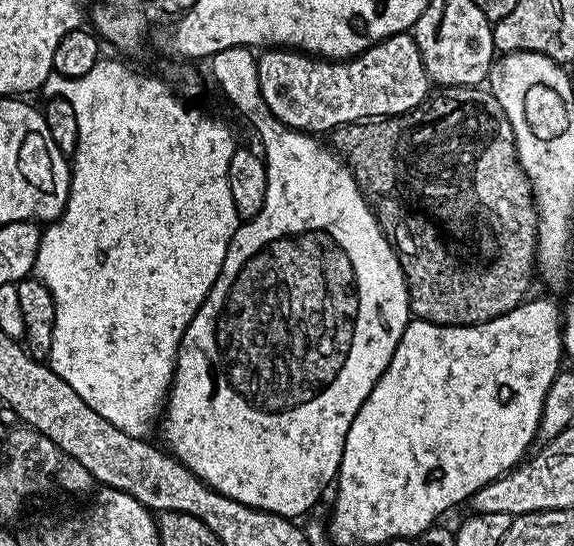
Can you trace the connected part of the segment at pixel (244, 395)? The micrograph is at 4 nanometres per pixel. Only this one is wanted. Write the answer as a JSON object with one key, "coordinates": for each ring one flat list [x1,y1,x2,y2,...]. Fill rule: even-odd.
{"coordinates":[[233,46,232,48,224,48,224,52,216,52,213,58,209,59,208,66,210,66,210,74,214,77,216,85,222,89,222,94,243,114,244,117,250,121,250,126,256,133,262,137,262,146,260,145,261,153,264,155,266,163,266,171,268,172,268,188,264,196,264,208,260,208,260,212,256,212,254,218,245,219,231,233,230,247,228,252,222,256,222,267,220,268,220,276,214,278,214,287,208,292,208,296,204,300,204,304,196,312,196,316,188,324,188,328,182,337,182,343,178,346,178,361,174,364,174,379,170,381,170,393,166,395,166,405,164,413,160,418,160,427,162,426,162,438,165,449,169,451,173,457,177,458,179,462,188,467,198,479,206,482,216,492,220,492,224,496,228,496,232,500,236,500,245,506,251,506,257,510,266,510,270,514,278,514,282,518,291,520,301,519,301,514,306,514,318,502,318,497,322,494,322,489,326,485,333,483,338,476,338,469,340,468,340,460,344,452,344,440,348,436,348,428,352,424,352,420,356,416,356,412,360,412,360,408,364,404,364,400,372,392,372,388,380,380,380,376,384,372,384,368,388,368,388,364,392,360,392,352,396,352,396,348,400,344,400,336,404,336,404,328,410,321,412,315,410,313,410,293,406,287,406,277,402,271,402,265,398,259,398,254,394,251,389,240,382,235,380,224,376,220,376,216,370,210,370,205,366,203,366,197,360,192,360,188,356,184,356,180,352,176,352,172,346,166,345,162,338,157,337,153,329,145,323,144,321,146,319,139,315,135,305,130,292,130,289,126,285,126,280,120,276,120,276,116,272,116,272,112,268,108,268,104,264,104,264,96,260,96,260,84,258,83,258,59,255,51,249,46]]}

